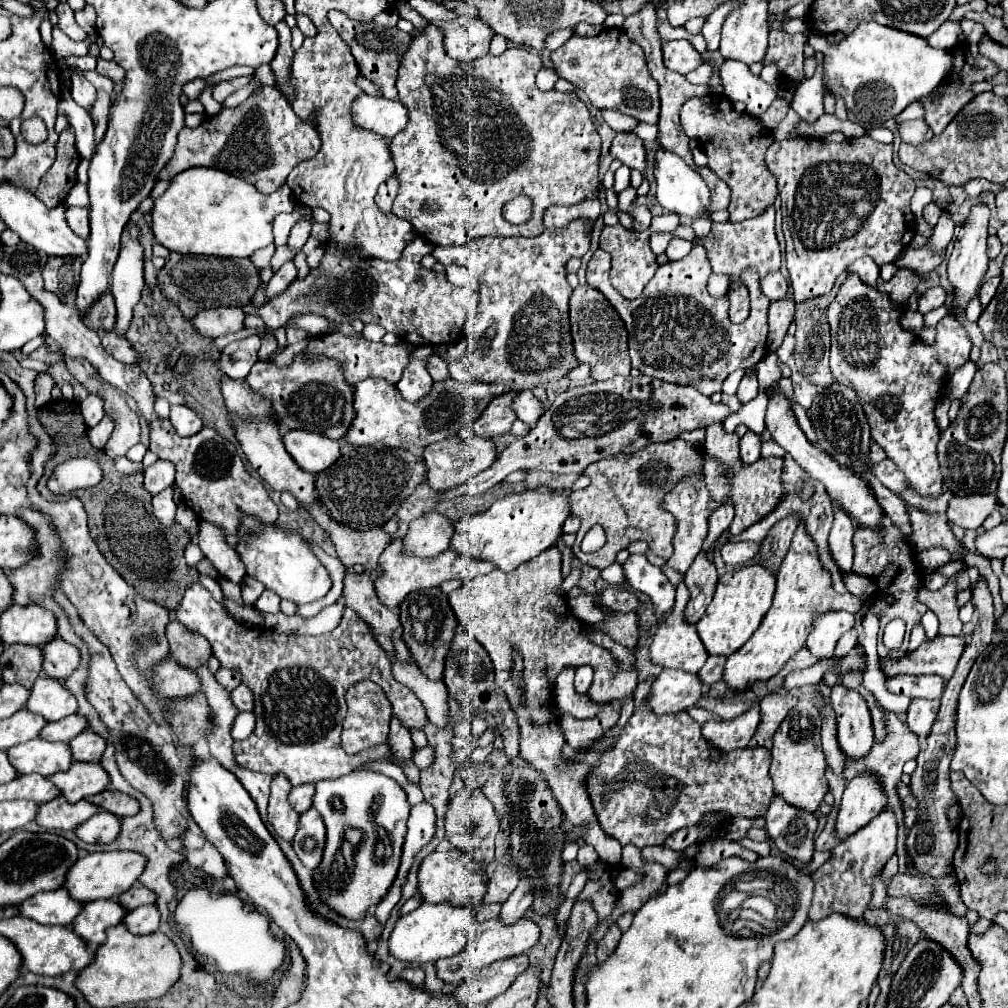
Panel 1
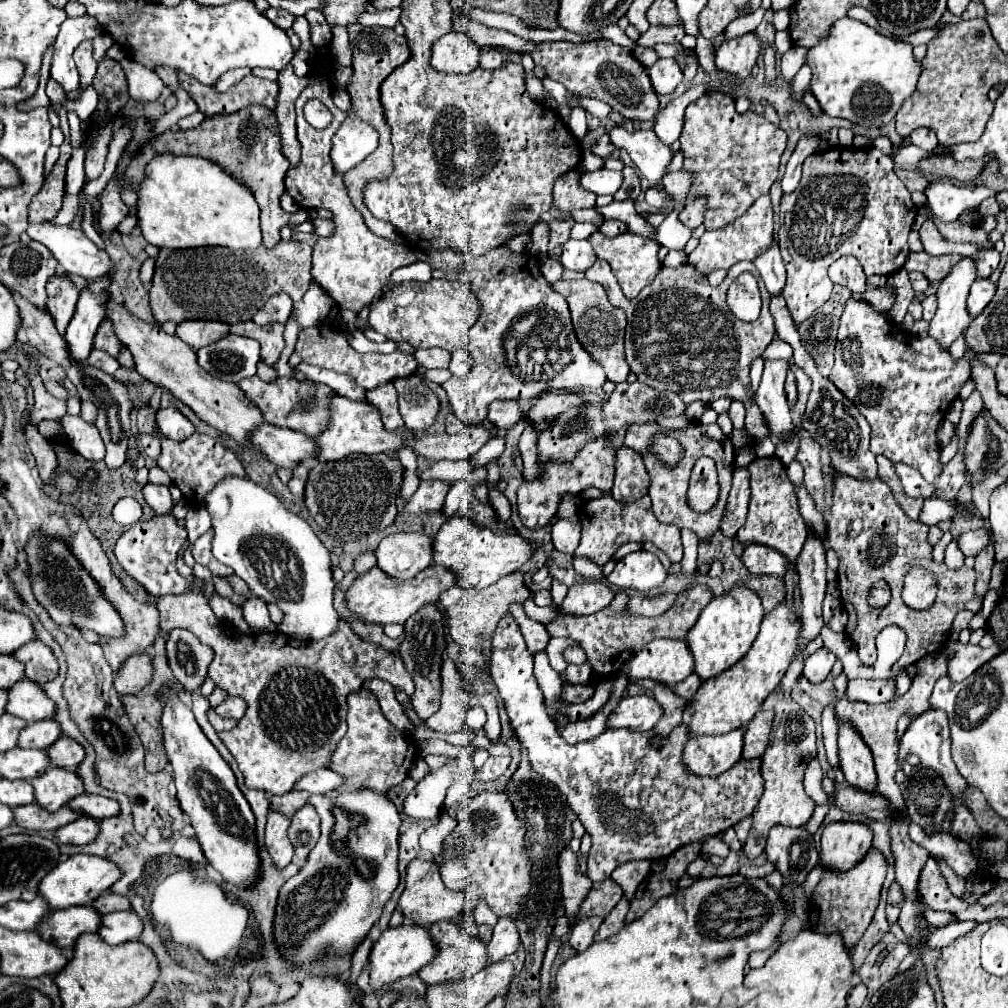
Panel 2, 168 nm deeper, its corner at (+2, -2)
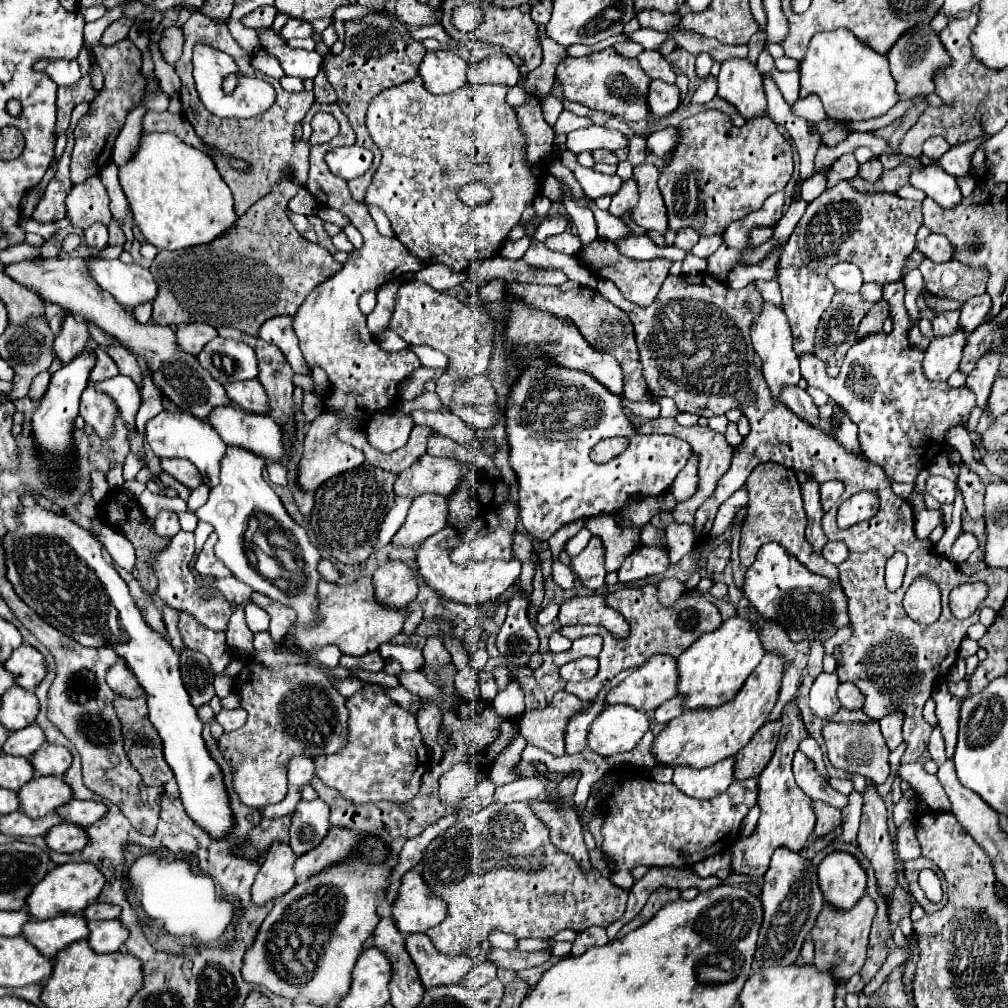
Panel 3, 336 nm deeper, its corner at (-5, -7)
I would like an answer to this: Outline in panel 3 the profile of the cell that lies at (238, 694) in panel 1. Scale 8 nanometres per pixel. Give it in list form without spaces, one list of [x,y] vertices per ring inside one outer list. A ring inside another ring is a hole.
[[[234,708],[234,710],[222,710],[216,720],[222,724],[224,732],[232,732],[240,726],[244,726],[244,722],[248,720],[248,714],[244,714],[242,708]]]

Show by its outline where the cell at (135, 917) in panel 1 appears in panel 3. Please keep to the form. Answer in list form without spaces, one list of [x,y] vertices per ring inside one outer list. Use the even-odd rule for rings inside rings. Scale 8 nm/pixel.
[[[100,920],[100,922],[88,922],[90,936],[88,942],[96,952],[118,952],[122,950],[124,942],[128,940],[126,926],[116,920]]]

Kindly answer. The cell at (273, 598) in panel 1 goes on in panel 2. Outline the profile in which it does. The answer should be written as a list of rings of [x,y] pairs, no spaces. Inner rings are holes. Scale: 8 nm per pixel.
[[[253,597],[249,601],[245,601],[243,605],[243,617],[247,619],[249,627],[255,633],[267,633],[267,631],[275,631],[277,625],[273,625],[273,621],[269,621],[269,611],[267,611],[267,603],[259,597]]]

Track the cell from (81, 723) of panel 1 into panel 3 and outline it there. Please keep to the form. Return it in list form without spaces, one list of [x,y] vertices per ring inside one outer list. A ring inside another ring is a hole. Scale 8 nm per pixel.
[[[38,724],[26,726],[22,730],[16,730],[8,736],[4,744],[4,754],[16,754],[16,756],[26,756],[30,758],[42,744],[46,742],[46,736]]]

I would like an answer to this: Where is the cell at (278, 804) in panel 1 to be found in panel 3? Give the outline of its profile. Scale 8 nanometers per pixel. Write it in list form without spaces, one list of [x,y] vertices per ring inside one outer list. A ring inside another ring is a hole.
[[[272,842],[266,860],[252,886],[254,904],[264,904],[272,898],[280,898],[296,884],[294,880],[296,858],[298,856],[292,852],[288,842]]]

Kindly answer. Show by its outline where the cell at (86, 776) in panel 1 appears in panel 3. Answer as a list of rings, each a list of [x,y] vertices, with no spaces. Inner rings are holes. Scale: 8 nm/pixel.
[[[36,776],[18,790],[20,808],[30,818],[42,818],[72,800],[72,788],[62,778]]]

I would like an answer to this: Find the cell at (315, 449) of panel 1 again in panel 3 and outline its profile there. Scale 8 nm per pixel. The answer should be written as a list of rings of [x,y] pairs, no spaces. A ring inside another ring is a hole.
[[[228,406],[228,408],[216,408],[210,414],[210,424],[220,434],[220,438],[224,440],[224,444],[228,444],[228,446],[246,448],[248,452],[260,454],[260,458],[264,458],[268,462],[280,462],[286,456],[284,432],[282,432],[282,428],[270,416],[246,414],[244,410],[238,410],[238,408]]]

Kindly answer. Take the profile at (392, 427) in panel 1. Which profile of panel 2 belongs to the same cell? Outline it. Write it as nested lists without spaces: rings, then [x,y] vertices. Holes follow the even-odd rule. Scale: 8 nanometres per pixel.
[[[333,397],[329,405],[329,425],[327,429],[317,435],[315,439],[317,445],[317,459],[319,461],[337,461],[353,453],[387,453],[395,451],[401,447],[401,435],[397,433],[385,433],[385,427],[381,425],[379,411],[373,409],[367,401],[349,401],[345,397]]]

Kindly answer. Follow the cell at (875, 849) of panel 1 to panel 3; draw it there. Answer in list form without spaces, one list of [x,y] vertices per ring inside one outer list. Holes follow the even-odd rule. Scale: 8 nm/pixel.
[[[864,894],[856,906],[852,906],[850,910],[836,910],[834,906],[824,902],[824,908],[818,914],[816,926],[812,928],[812,940],[816,944],[816,966],[820,970],[828,970],[832,968],[832,972],[836,974],[836,980],[846,982],[852,974],[856,974],[866,960],[866,948],[868,948],[868,934],[870,934],[870,926],[872,920],[876,916],[876,902]]]

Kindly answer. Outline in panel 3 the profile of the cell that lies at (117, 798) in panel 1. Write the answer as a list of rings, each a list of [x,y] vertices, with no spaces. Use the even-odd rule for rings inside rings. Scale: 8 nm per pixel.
[[[72,800],[72,802],[56,808],[56,814],[60,814],[66,822],[88,828],[88,826],[92,826],[92,822],[98,822],[100,818],[104,818],[104,814],[108,814],[108,808],[102,802]]]

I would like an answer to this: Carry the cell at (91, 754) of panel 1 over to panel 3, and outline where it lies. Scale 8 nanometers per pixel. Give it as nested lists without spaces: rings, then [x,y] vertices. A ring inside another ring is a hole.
[[[44,744],[34,756],[32,764],[36,774],[40,776],[64,776],[64,770],[72,766],[72,752],[64,746],[54,746],[54,744]]]

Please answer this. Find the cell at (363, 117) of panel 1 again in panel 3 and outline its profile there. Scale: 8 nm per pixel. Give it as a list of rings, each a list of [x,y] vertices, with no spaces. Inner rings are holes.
[[[352,144],[352,146],[334,148],[332,152],[328,152],[326,164],[334,176],[348,182],[362,176],[372,166],[372,158],[374,158],[372,150]]]

